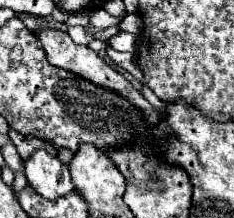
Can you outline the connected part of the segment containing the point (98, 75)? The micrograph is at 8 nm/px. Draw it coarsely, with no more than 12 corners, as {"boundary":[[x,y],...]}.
{"boundary":[[37,29],[47,61],[129,97],[151,125],[159,113],[117,69],[67,31]]}

